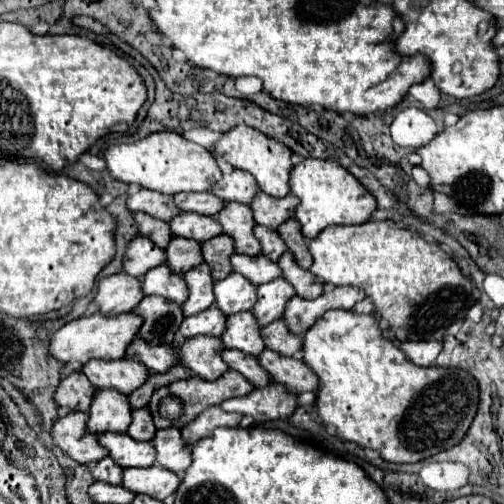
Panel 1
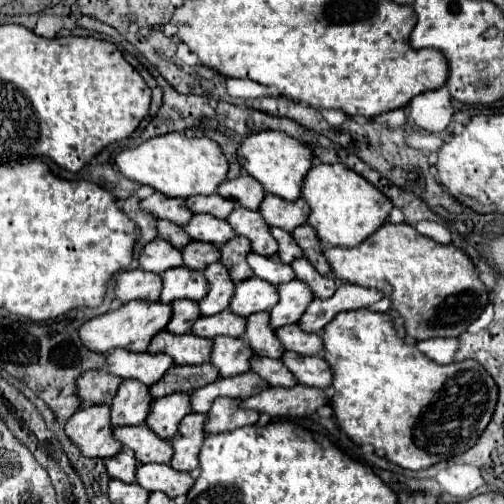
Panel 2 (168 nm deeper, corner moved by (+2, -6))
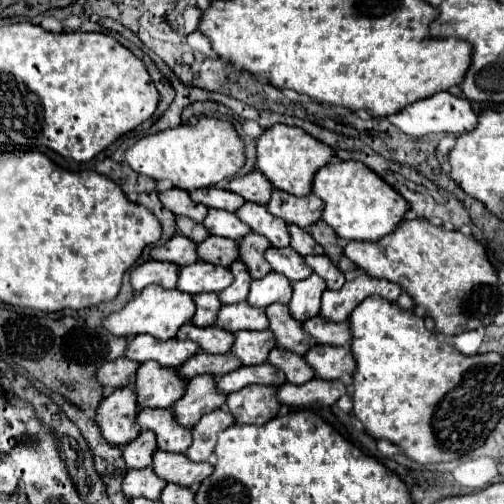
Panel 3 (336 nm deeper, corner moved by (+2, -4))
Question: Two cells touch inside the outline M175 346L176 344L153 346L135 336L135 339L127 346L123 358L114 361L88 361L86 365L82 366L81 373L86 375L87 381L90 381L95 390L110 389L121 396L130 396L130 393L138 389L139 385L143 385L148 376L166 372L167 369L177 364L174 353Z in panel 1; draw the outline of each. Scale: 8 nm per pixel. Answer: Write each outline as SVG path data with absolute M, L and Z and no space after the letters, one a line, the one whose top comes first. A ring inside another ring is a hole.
M135 336L135 339L127 346L123 358L137 362L151 374L163 373L177 364L175 346L176 344L153 346Z
M124 358L114 361L91 360L81 369L95 390L110 389L121 396L130 396L151 375L137 362Z

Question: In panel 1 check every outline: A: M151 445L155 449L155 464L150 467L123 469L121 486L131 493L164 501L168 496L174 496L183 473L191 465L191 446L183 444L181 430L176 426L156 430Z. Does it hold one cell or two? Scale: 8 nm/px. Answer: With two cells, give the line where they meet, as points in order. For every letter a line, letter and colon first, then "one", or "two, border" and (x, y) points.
A: two, border (155, 464), (168, 469), (181, 475)

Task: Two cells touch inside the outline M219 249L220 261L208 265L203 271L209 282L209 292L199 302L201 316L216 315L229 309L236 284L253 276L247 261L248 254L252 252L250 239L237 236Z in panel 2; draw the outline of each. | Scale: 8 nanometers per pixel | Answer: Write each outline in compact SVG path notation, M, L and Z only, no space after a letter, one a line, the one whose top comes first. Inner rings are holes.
M244 236L234 237L230 242L221 245L220 262L228 268L230 278L235 284L253 276L252 268L247 261L248 254L252 252L250 239Z
M220 261L206 267L204 275L209 282L209 292L199 302L201 316L216 315L229 309L231 299L234 298L236 284L228 268Z

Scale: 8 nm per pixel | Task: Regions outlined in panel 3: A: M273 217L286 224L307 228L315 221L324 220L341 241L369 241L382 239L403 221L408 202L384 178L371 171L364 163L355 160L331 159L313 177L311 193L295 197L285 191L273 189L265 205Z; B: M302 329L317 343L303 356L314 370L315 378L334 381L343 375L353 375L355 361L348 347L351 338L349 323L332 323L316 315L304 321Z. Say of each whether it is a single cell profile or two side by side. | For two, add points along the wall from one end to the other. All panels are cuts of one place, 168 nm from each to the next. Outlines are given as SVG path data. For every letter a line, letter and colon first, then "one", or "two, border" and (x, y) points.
A: two, border (311, 192), (323, 203), (320, 213), (321, 219)
B: two, border (317, 345), (329, 344), (331, 346), (347, 347)

